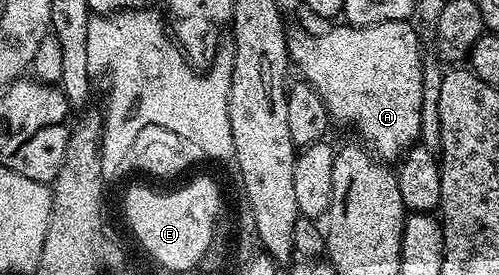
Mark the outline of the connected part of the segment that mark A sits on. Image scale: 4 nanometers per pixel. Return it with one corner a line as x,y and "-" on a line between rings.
402,19
364,27
342,25
324,35
292,30
287,36
290,62
299,66
303,74
300,75
302,82
309,84
321,101
325,101
325,109
331,114
332,124
340,123
347,127
352,123
359,130
358,138
383,161
398,160
407,148
416,146
421,129
421,81
425,52
419,44
419,35
413,24

